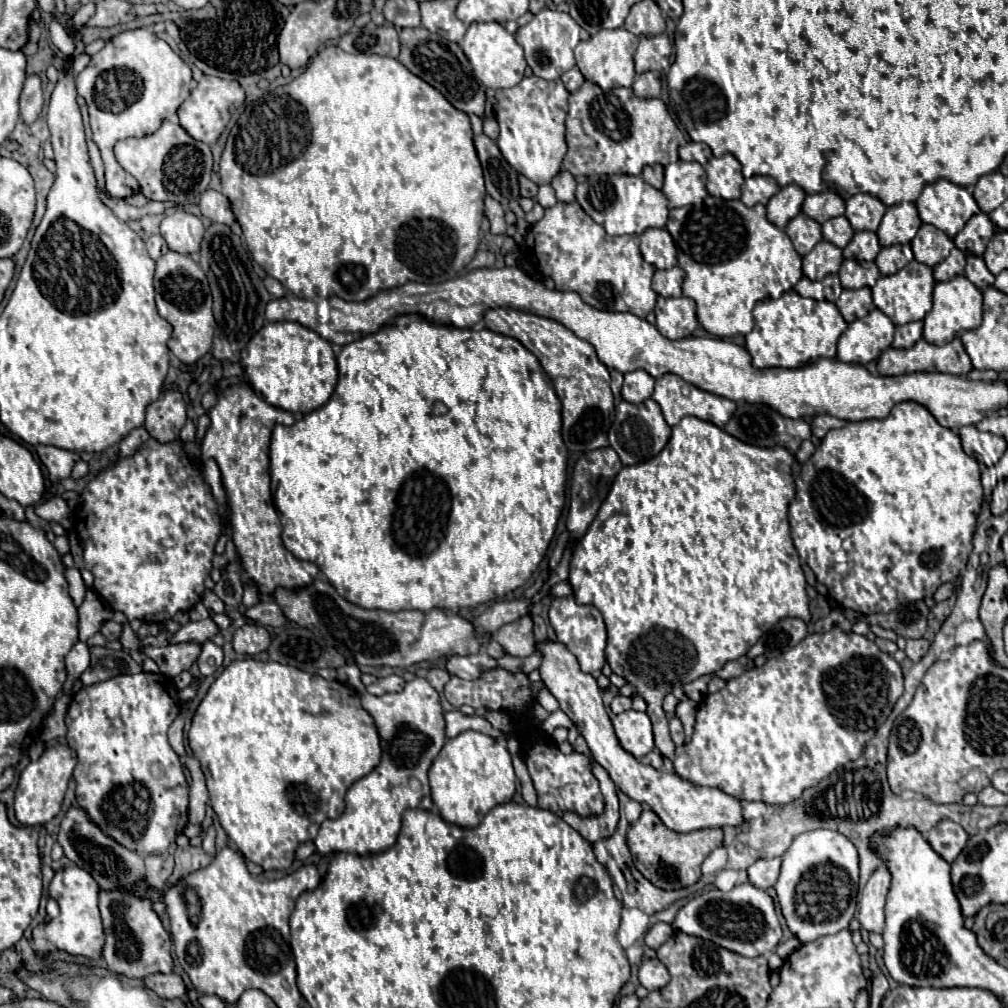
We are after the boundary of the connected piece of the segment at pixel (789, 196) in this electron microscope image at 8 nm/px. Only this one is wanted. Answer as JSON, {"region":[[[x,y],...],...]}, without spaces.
{"region":[[[799,185],[781,187],[779,193],[775,193],[767,203],[767,219],[779,229],[785,229],[785,225],[801,211],[803,201],[805,191]]]}

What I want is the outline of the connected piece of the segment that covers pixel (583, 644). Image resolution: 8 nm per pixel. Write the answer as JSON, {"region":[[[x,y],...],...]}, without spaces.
{"region":[[[555,597],[549,607],[549,621],[557,633],[557,641],[563,643],[579,661],[581,671],[595,673],[605,665],[605,623],[603,615],[593,605],[579,605],[573,597]]]}

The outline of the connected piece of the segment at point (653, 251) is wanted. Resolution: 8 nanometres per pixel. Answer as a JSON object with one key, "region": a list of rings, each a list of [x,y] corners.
{"region":[[[647,229],[641,235],[641,255],[655,269],[671,269],[677,265],[677,249],[667,229]]]}

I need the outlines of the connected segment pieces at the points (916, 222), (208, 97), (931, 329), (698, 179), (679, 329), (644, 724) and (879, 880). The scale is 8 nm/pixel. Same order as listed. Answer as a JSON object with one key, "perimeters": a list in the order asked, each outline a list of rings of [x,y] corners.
{"perimeters":[[[[899,203],[899,205],[891,205],[887,207],[887,213],[877,229],[877,237],[881,247],[889,247],[889,245],[907,245],[917,229],[921,227],[921,219],[917,213],[915,203]]],[[[203,75],[203,79],[195,85],[195,89],[191,89],[191,95],[181,103],[179,107],[179,123],[181,127],[197,141],[203,141],[207,145],[213,145],[221,131],[225,129],[227,121],[231,119],[231,113],[243,103],[243,89],[237,81],[223,81],[219,77],[207,77]]],[[[963,275],[953,277],[951,281],[937,283],[933,291],[933,307],[923,319],[923,339],[931,345],[945,345],[957,337],[961,337],[965,331],[975,329],[981,325],[981,313],[983,313],[983,297],[981,291]]],[[[675,161],[665,167],[665,183],[661,191],[665,193],[671,209],[685,205],[699,207],[707,197],[705,179],[705,169],[699,163]]],[[[657,297],[657,329],[667,339],[691,337],[697,329],[695,301],[689,297]]],[[[623,711],[613,717],[615,735],[621,741],[623,749],[627,749],[633,757],[641,759],[645,753],[653,749],[653,731],[651,719],[641,711]]],[[[881,865],[875,869],[871,879],[867,881],[861,893],[861,901],[859,901],[857,917],[859,917],[859,923],[867,931],[875,931],[875,933],[883,931],[883,921],[885,921],[883,905],[885,905],[889,887],[891,887],[891,873],[887,865]]]]}

